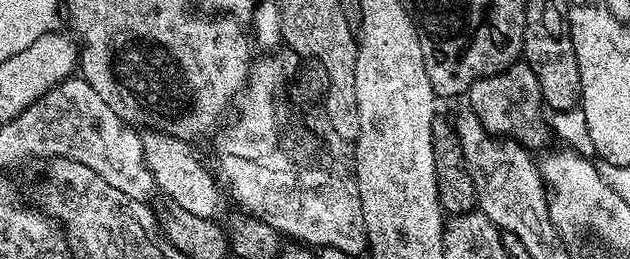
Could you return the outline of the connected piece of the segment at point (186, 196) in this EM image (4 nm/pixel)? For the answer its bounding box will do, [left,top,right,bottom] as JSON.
[142,128,224,219]

